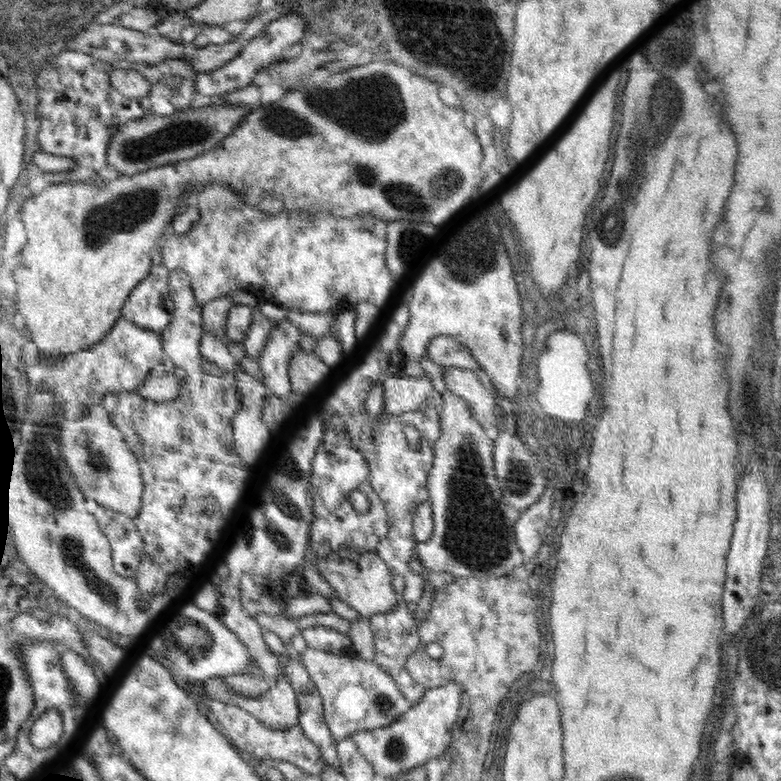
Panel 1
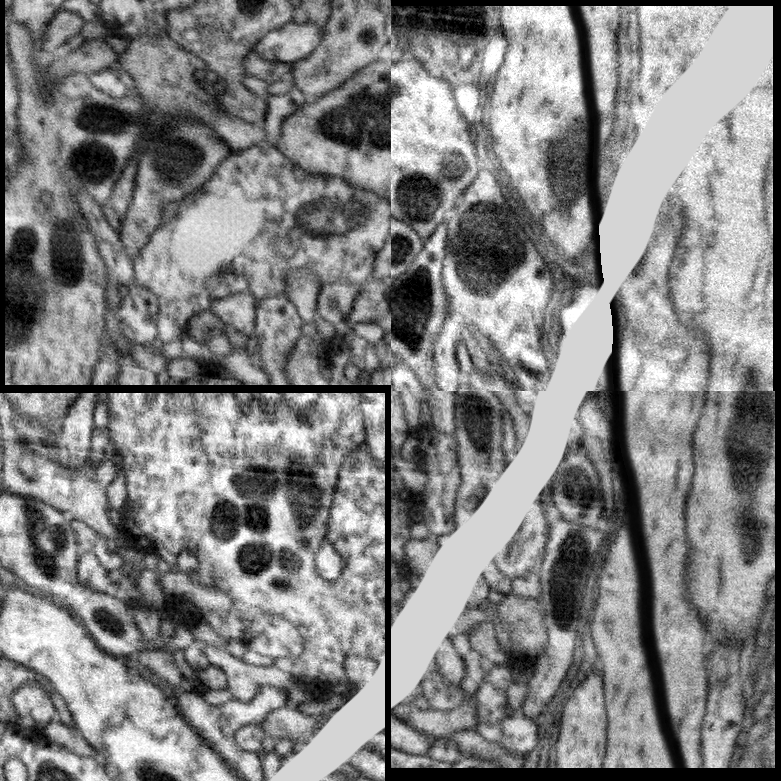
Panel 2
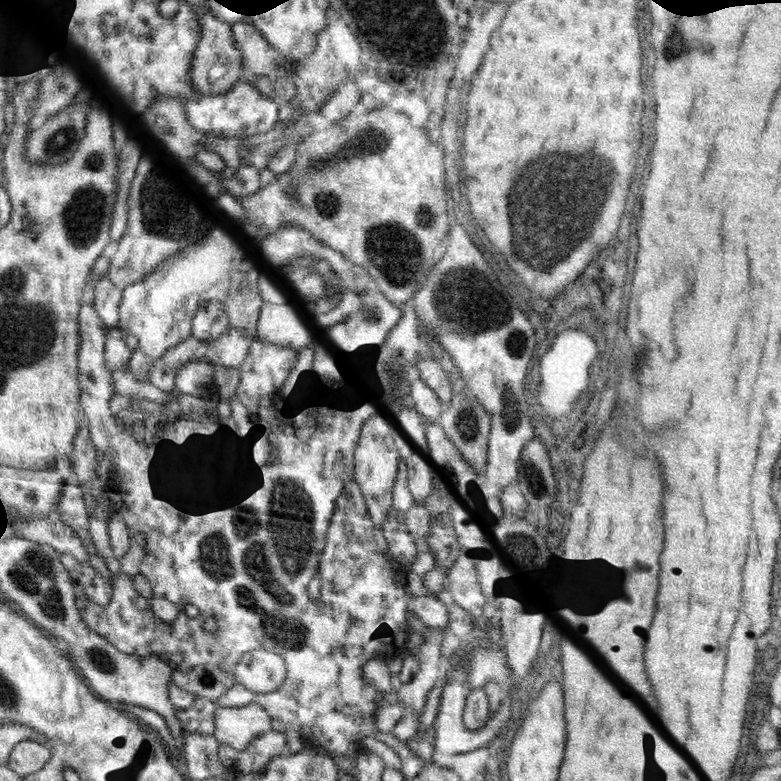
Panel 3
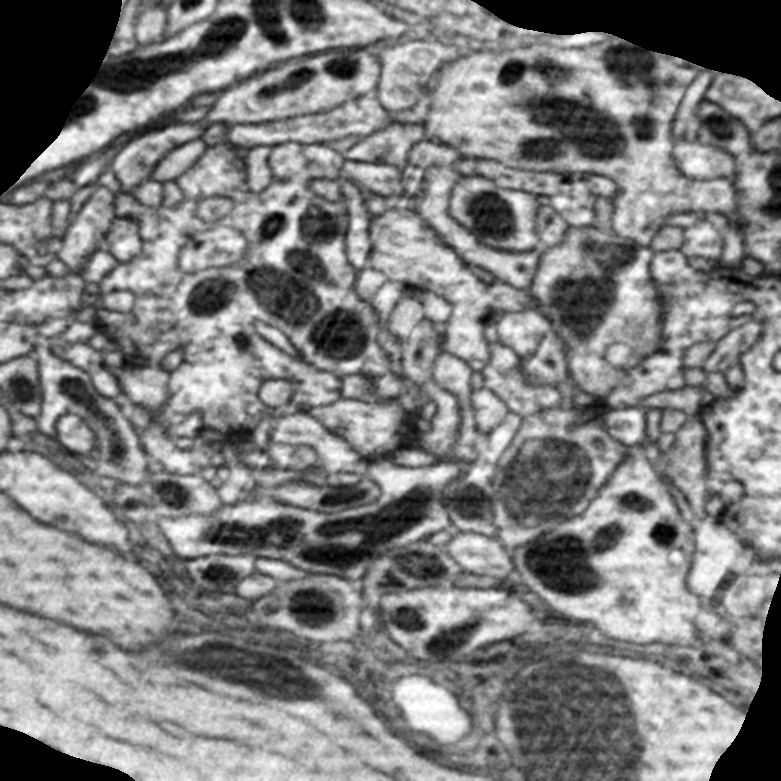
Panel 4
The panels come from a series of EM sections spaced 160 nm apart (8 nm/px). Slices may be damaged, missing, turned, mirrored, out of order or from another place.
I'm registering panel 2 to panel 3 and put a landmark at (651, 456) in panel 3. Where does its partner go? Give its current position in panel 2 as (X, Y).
(679, 396)

